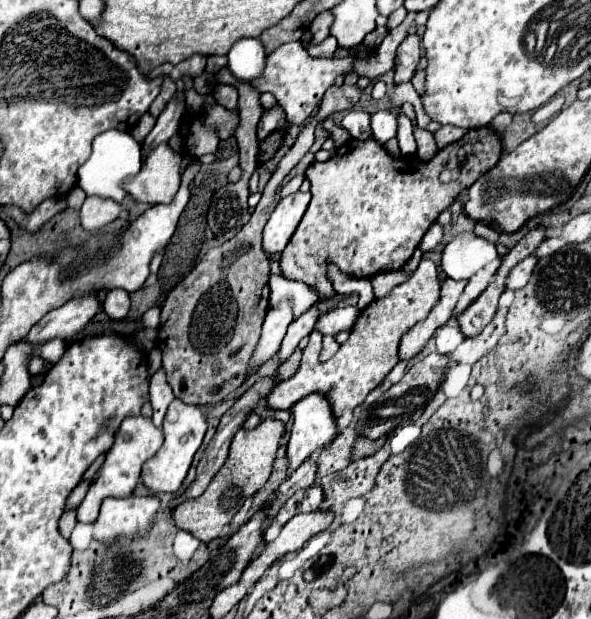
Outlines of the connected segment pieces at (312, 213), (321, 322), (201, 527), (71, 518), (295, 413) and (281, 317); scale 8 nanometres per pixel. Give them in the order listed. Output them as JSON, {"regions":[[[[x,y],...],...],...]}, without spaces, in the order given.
{"regions":[[[[480,128],[474,152],[466,156],[460,176],[452,182],[442,182],[440,174],[448,164],[450,150],[454,150],[452,144],[438,150],[430,162],[420,162],[416,156],[392,158],[374,138],[368,138],[366,142],[346,142],[326,162],[312,162],[306,170],[306,180],[312,186],[312,202],[282,252],[280,268],[284,276],[308,282],[320,290],[320,298],[330,298],[334,290],[326,276],[316,274],[312,264],[316,256],[332,260],[344,274],[358,278],[404,266],[438,214],[446,210],[462,190],[496,166],[502,154],[502,138],[492,128]]],[[[334,308],[334,310],[326,312],[326,314],[322,314],[322,316],[318,318],[318,322],[316,322],[314,328],[316,328],[322,336],[326,336],[326,334],[334,336],[334,334],[338,334],[340,330],[350,330],[350,326],[354,326],[358,314],[360,314],[358,308]]],[[[270,418],[262,420],[254,430],[240,428],[236,432],[236,436],[232,438],[230,452],[228,452],[224,466],[216,472],[216,476],[208,484],[206,492],[196,500],[186,500],[176,506],[176,510],[172,514],[174,524],[180,530],[190,532],[194,538],[198,538],[204,544],[218,538],[220,532],[224,530],[224,526],[230,524],[234,514],[242,508],[244,500],[250,498],[252,494],[256,494],[266,484],[266,480],[272,472],[272,462],[276,458],[282,434],[284,434],[284,424],[278,420],[270,420]]],[[[68,510],[68,512],[62,514],[62,518],[60,518],[60,522],[58,522],[58,532],[68,540],[70,534],[72,534],[74,524],[76,524],[76,514],[74,514],[74,510]]],[[[312,392],[304,400],[298,400],[292,408],[292,430],[288,442],[290,474],[318,448],[328,446],[338,434],[332,410],[324,394]]],[[[282,300],[276,310],[268,310],[264,326],[262,326],[260,342],[250,358],[250,370],[256,366],[262,366],[266,360],[270,360],[278,352],[282,338],[284,338],[292,320],[294,320],[294,316],[292,316],[292,302],[290,300]]]]}

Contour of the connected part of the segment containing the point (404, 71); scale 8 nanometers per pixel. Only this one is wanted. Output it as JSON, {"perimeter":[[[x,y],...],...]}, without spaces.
{"perimeter":[[[410,34],[402,40],[396,52],[394,60],[394,84],[408,82],[418,66],[420,60],[420,38],[416,34]]]}

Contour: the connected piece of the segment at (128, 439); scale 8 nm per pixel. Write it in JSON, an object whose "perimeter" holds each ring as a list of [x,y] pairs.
{"perimeter":[[[144,416],[126,418],[122,422],[122,426],[118,428],[116,438],[114,438],[114,444],[106,452],[104,464],[98,470],[96,478],[92,480],[92,484],[90,484],[90,488],[86,492],[86,498],[82,500],[82,504],[76,510],[78,522],[94,522],[98,518],[98,508],[100,508],[100,504],[102,504],[104,498],[108,498],[108,496],[122,498],[122,496],[132,494],[132,490],[134,490],[134,486],[136,486],[136,482],[140,478],[142,464],[158,452],[158,448],[162,446],[162,442],[164,442],[164,434],[162,434],[160,428],[156,428],[152,424],[152,420],[148,420]]]}

